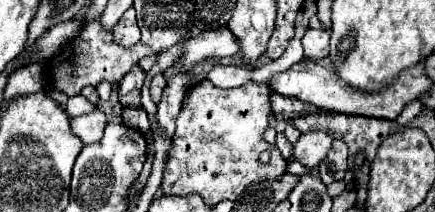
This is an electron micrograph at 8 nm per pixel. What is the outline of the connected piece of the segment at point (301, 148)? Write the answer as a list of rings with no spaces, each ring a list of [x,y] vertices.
[[[321,129],[309,131],[309,133],[303,133],[299,141],[293,145],[293,155],[301,165],[317,167],[319,161],[323,161],[323,157],[331,149],[331,143],[333,143],[331,133]]]

